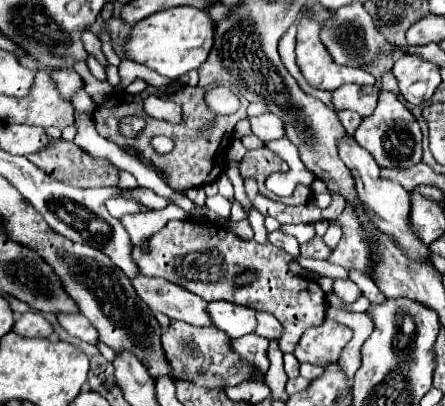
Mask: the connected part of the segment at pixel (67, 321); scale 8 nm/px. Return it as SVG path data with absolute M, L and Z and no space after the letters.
M60 315L58 321L72 337L78 337L90 345L98 345L98 331L84 315Z

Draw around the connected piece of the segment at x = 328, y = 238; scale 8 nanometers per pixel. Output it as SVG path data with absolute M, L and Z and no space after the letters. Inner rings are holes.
M330 223L328 231L326 231L326 235L324 235L324 241L334 249L334 247L338 245L340 237L342 237L342 227L340 227L340 225L336 225L336 223Z

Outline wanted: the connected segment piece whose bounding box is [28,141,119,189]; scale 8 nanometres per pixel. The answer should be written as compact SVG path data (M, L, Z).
M60 141L28 157L34 165L46 171L50 177L78 188L116 185L119 168L104 159L86 155L72 141Z

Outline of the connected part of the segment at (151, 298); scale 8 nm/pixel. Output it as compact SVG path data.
M140 275L136 281L132 281L132 285L152 311L160 311L170 319L178 319L196 327L214 327L206 311L208 303L202 297L158 277L152 279Z

